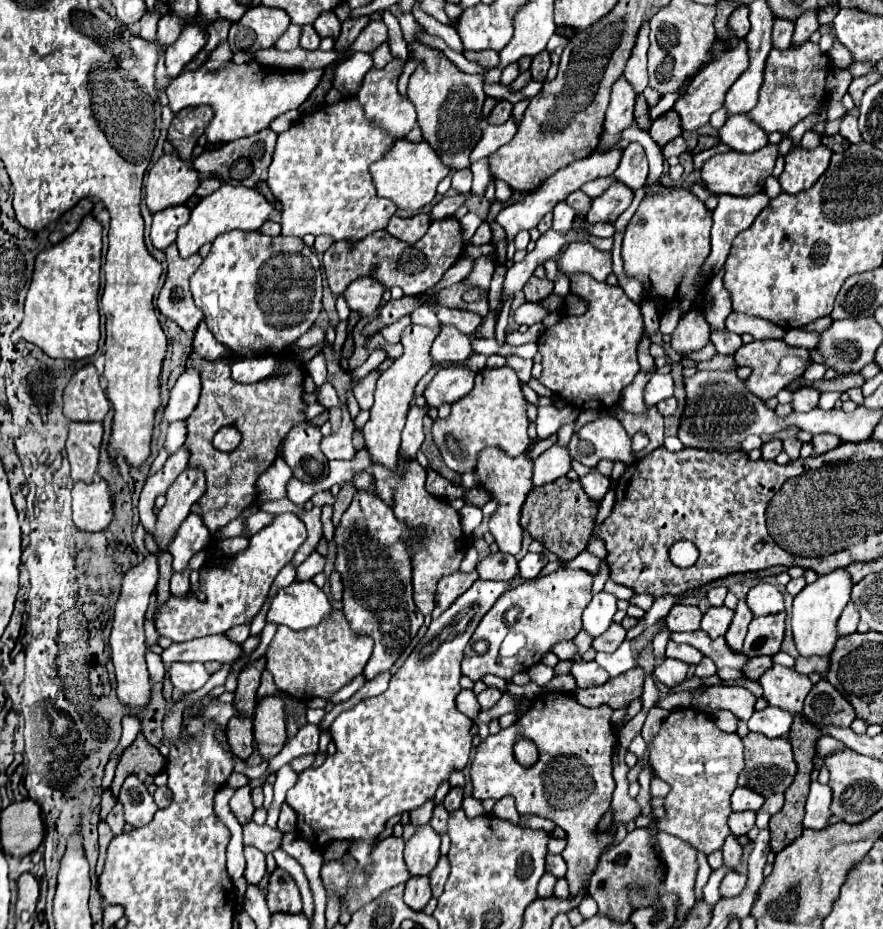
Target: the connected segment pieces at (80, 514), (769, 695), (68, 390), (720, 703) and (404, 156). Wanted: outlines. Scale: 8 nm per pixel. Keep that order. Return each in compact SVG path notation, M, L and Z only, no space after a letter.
M105 480L99 482L75 482L73 486L73 522L79 530L85 532L99 532L109 526L113 520L113 494Z
M771 666L763 678L759 680L763 686L763 696L771 706L779 706L791 714L799 714L803 708L803 700L813 688L811 680L803 674L797 674L785 666Z
M93 364L71 376L63 390L63 414L75 422L101 422L109 410L109 400L101 388Z
M709 686L707 692L693 698L693 706L703 708L705 712L715 712L719 708L731 710L737 718L749 720L755 712L757 698L743 686Z
M403 138L397 140L381 160L373 162L369 172L379 196L393 200L401 210L419 210L435 198L435 188L449 174L449 168L439 160L427 142L409 142Z

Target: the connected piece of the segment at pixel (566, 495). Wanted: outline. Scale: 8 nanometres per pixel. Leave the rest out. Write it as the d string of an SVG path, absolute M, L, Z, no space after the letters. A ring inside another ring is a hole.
M559 478L545 486L533 488L527 494L527 504L523 504L521 512L521 524L523 530L527 530L533 536L533 540L539 540L549 552L559 556L559 560L569 562L587 546L589 536L593 532L597 508L599 504L595 504L583 492L579 482L573 482L569 478Z

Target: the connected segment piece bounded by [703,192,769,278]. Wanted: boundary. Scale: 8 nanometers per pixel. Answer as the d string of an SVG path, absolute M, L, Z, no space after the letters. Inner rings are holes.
M765 192L753 194L753 196L717 196L717 208L713 210L713 228L711 228L711 254L707 258L707 264L703 264L703 272L707 272L707 278L719 272L719 268L725 264L733 238L743 232L757 214L769 204L769 196Z

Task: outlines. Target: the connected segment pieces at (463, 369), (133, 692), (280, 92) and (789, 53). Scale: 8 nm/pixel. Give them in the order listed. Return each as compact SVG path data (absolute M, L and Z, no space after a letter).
M451 366L451 368L439 370L425 390L427 404L431 404L433 408L441 406L443 402L453 404L455 400L471 392L473 378L475 378L475 372L471 372L467 366Z
M147 554L141 564L133 566L123 576L123 586L119 600L115 604L113 614L113 630L111 630L111 650L113 650L113 664L117 672L117 696L127 706L145 706L151 696L151 680L145 664L145 632L143 620L149 606L151 592L157 584L157 554Z
M257 62L247 64L227 64L219 72L211 72L203 66L197 70L185 70L181 76L173 78L167 86L169 108L179 112L183 108L207 105L213 108L213 120L205 130L211 144L225 144L243 136L257 134L267 128L277 116L299 108L307 96L315 90L323 76L323 70L281 70L267 68Z
M813 42L789 46L787 50L773 48L767 58L759 102L747 116L765 132L789 132L799 120L815 112L815 108L819 108L825 102L825 76L829 68L831 64L827 54L821 54L819 46Z

